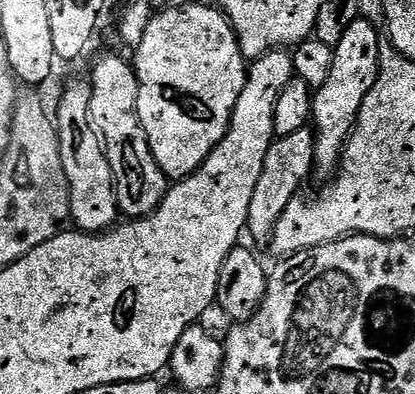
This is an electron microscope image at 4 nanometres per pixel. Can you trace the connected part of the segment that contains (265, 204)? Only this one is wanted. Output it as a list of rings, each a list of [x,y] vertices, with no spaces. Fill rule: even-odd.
[[[310,127],[297,129],[293,134],[274,139],[271,149],[267,152],[266,161],[263,162],[263,171],[259,176],[255,194],[251,197],[247,236],[254,240],[252,243],[268,245],[273,239],[273,231],[283,218],[283,211],[296,199],[298,188],[309,172],[314,169],[314,138]]]

